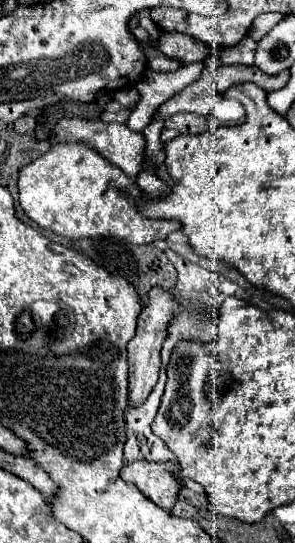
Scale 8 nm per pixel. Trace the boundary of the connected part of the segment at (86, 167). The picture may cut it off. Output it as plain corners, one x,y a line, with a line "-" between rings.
60,142
60,144
54,144
46,154
42,154
40,158
32,160
28,166
24,166
24,168
22,168
22,172
20,172
20,180
18,180
18,190
20,190
20,206
24,208
26,216
28,216
32,222
36,222
40,228
46,228
46,230
50,230
50,232
54,232
54,234
60,234
60,236
64,236
64,238
96,238
96,236
114,236
114,238
122,238
122,240
132,242
132,244
150,244
150,242
156,242
156,240
166,240
170,232
174,232
174,230
180,230
180,228
182,228
178,220
146,218
146,216
138,210
138,204
140,204
140,200
142,200
144,192
142,192
142,190
140,190
140,186
136,184
136,178
132,178
132,176
128,176
128,174
122,174
122,170
120,170
120,168
112,166
110,162
106,162
106,158
104,158
102,154
98,154
96,150
92,150
92,148
90,148
88,144
84,144
84,142

